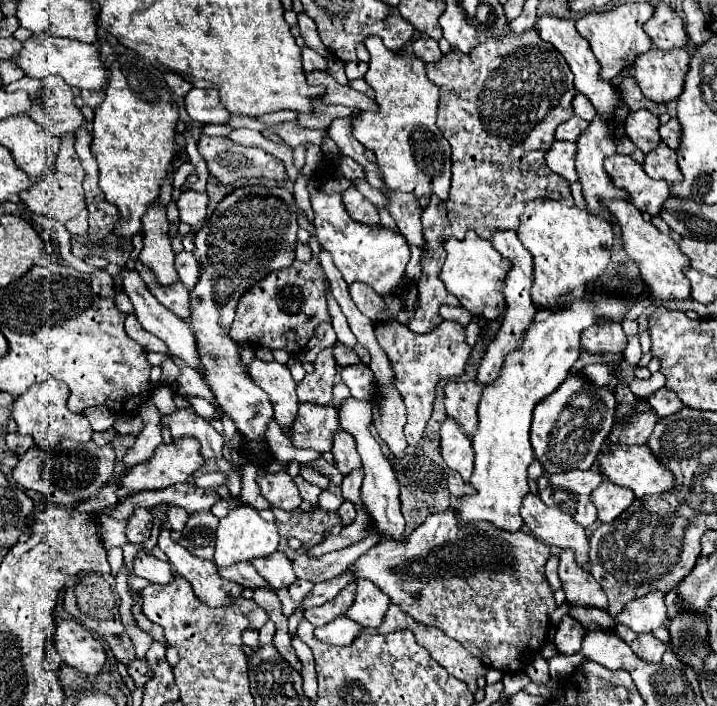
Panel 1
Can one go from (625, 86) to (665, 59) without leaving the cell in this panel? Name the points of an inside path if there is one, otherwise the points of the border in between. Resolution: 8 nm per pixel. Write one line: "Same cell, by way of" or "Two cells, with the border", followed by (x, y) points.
Two cells, with the border (632, 75), (637, 79), (643, 96), (646, 96), (653, 102), (665, 105)

